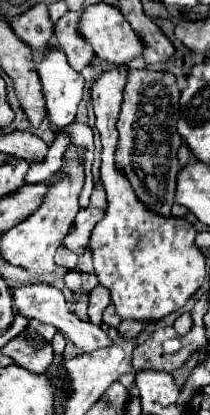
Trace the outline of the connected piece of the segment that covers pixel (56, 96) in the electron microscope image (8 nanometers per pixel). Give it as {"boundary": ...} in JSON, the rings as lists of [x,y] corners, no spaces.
{"boundary":[[[48,46],[44,50],[44,56],[36,64],[36,70],[42,80],[42,92],[46,98],[46,110],[52,130],[70,124],[82,100],[82,74],[68,66],[66,56],[56,46]]]}

